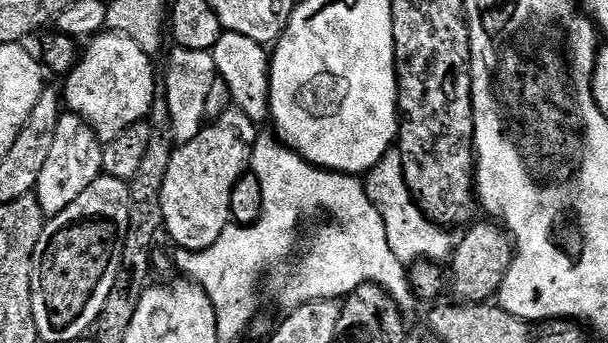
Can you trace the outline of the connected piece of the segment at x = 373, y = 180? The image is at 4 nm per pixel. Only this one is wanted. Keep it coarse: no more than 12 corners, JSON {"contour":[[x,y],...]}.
{"contour":[[401,153],[366,172],[368,197],[404,265],[447,261],[456,236],[415,202]]}

